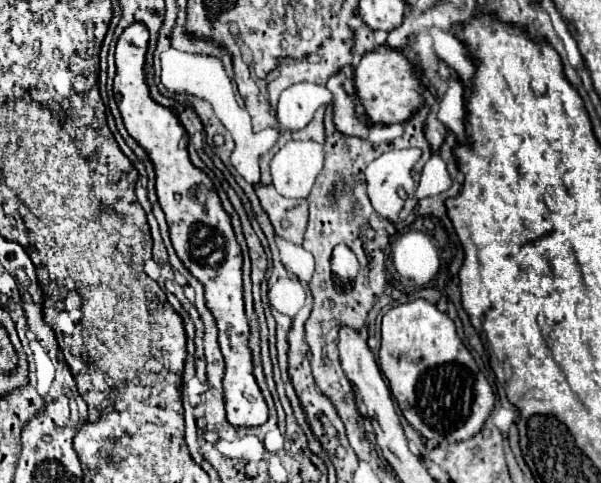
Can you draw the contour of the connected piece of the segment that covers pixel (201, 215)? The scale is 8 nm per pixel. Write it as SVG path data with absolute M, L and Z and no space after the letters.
M132 23L116 43L114 99L118 103L124 127L130 137L148 153L156 171L156 195L170 227L170 239L178 259L204 285L206 307L216 319L218 345L224 355L224 401L226 417L234 427L254 427L268 419L268 407L252 375L252 357L248 349L248 321L242 301L242 251L230 225L230 215L222 209L212 181L196 169L188 157L188 139L184 127L170 109L152 101L144 83L144 55L148 49L148 29Z

